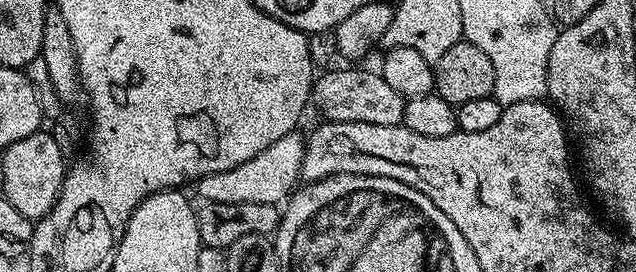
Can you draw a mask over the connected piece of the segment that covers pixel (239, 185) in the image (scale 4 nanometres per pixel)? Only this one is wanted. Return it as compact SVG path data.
M295 130L284 134L268 150L263 150L261 154L256 154L256 158L248 158L248 162L240 162L240 166L232 166L232 170L224 170L216 174L208 174L203 180L197 181L199 201L215 204L216 202L264 202L265 204L281 205L299 187L302 175L302 159L306 142L301 131Z

